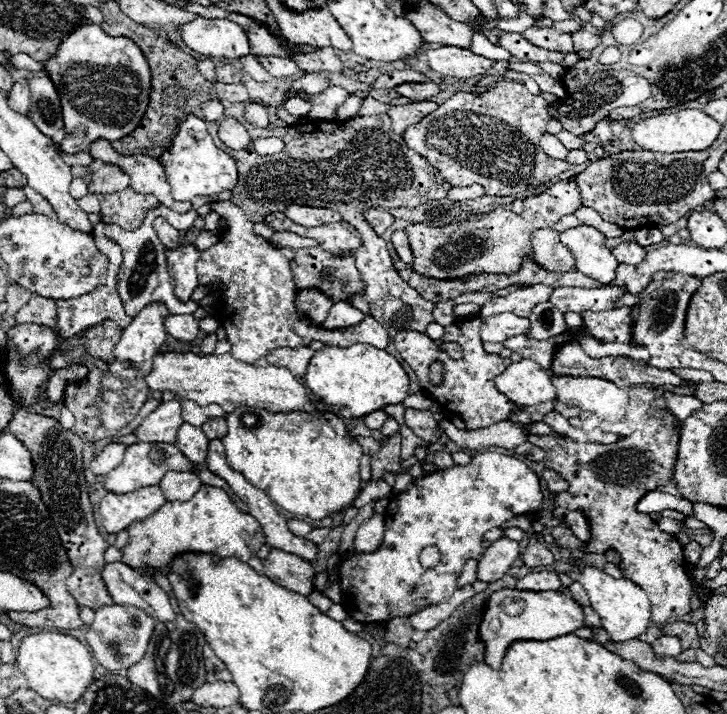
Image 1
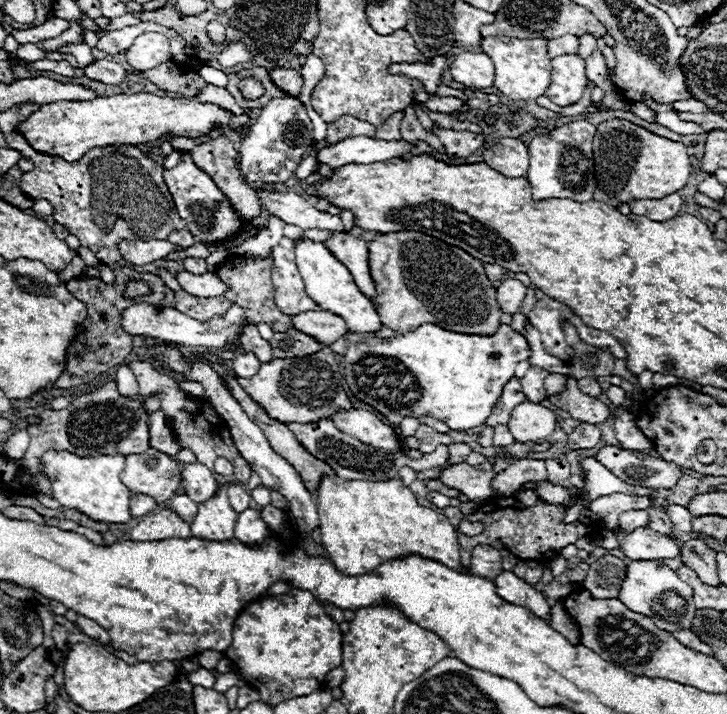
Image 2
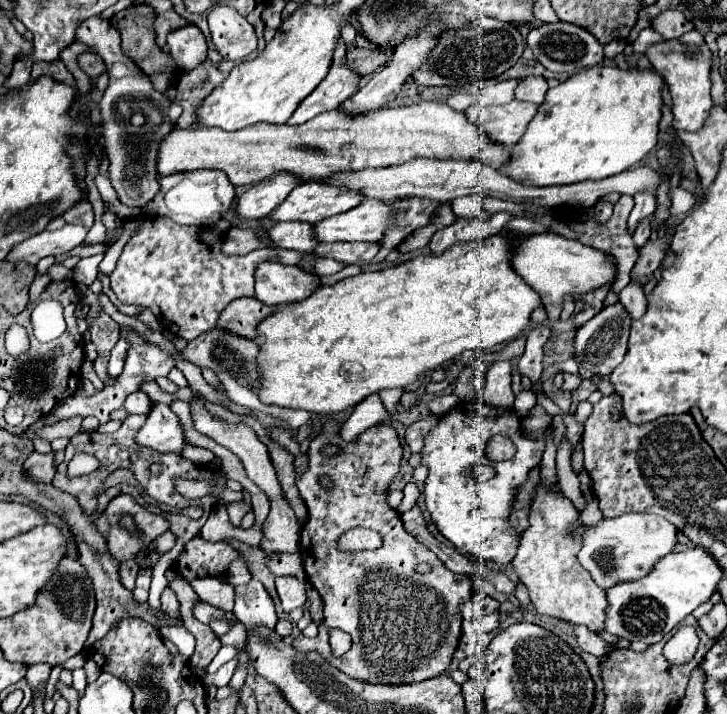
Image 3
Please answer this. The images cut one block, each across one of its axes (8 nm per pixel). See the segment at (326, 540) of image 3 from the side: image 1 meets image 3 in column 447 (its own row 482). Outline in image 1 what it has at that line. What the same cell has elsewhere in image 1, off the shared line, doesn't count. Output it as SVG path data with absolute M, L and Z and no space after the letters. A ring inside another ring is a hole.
M660 408L646 424L646 430L634 432L612 444L580 444L570 438L536 434L528 434L528 442L544 448L546 468L560 472L570 484L568 490L554 498L554 518L564 518L568 512L580 510L590 524L590 540L582 550L588 554L606 554L614 548L620 556L622 578L632 580L650 596L652 622L668 624L690 612L692 584L688 578L688 564L684 560L682 544L662 532L650 516L640 514L636 504L642 496L672 480L682 424Z

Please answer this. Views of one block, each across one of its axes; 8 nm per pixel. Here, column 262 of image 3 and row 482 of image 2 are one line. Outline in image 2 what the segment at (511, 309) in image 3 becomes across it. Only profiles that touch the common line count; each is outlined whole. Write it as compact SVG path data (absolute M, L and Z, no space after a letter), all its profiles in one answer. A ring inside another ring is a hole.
M322 476L320 488L316 490L316 502L322 546L334 566L344 574L372 572L382 562L408 554L434 558L450 568L466 572L460 568L458 532L450 520L426 506L420 506L414 492L398 478L384 482L346 480L336 484L330 476Z

